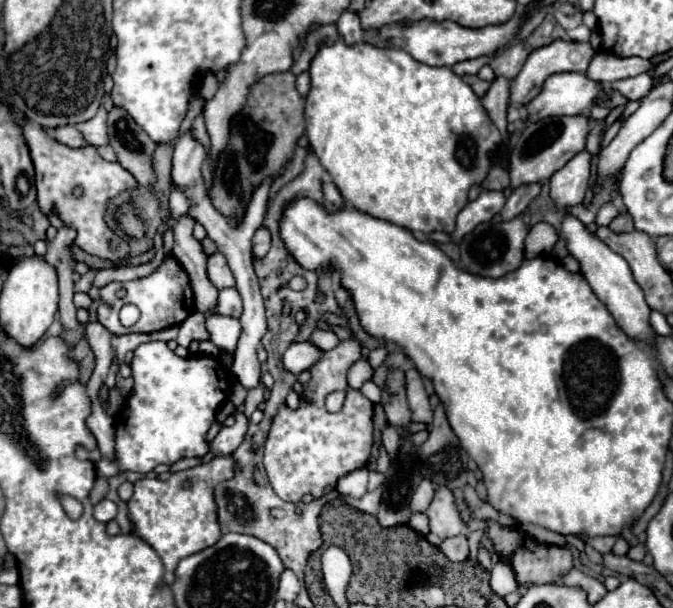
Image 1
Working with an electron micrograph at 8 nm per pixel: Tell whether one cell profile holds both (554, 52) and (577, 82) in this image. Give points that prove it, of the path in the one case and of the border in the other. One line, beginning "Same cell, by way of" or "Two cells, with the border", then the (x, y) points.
Two cells, with the border (524, 107), (533, 97), (539, 94), (547, 77), (555, 73), (585, 73)

